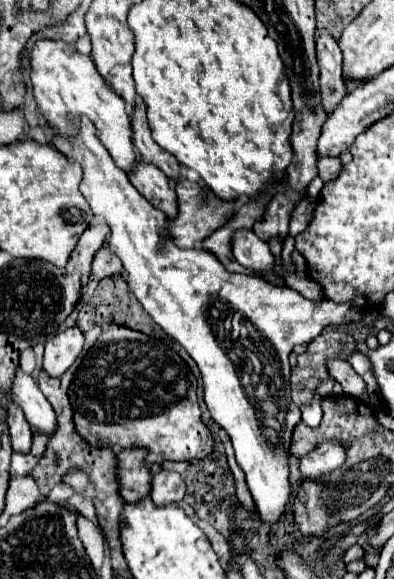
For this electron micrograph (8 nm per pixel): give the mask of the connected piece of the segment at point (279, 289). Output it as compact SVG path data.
M82 118L80 134L74 140L56 136L54 146L70 160L82 166L84 178L80 184L80 192L88 200L92 212L102 216L110 226L108 244L114 246L116 256L122 260L124 270L128 272L128 286L144 306L144 310L152 316L152 320L176 342L180 342L192 360L198 364L202 382L204 382L204 402L210 410L210 416L216 424L220 424L234 446L236 460L246 474L246 482L250 494L256 502L258 514L266 526L274 526L284 518L284 510L292 498L290 486L290 446L292 434L298 426L302 412L290 398L290 366L288 354L296 344L312 342L324 326L346 324L346 316L352 322L362 318L362 312L350 312L350 308L342 304L330 304L330 300L312 302L298 294L288 286L276 286L260 276L250 274L234 274L222 268L222 262L204 248L182 250L174 244L166 234L168 218L158 212L128 180L128 176L114 166L112 156L104 148L104 144L96 136L96 128L90 120Z

